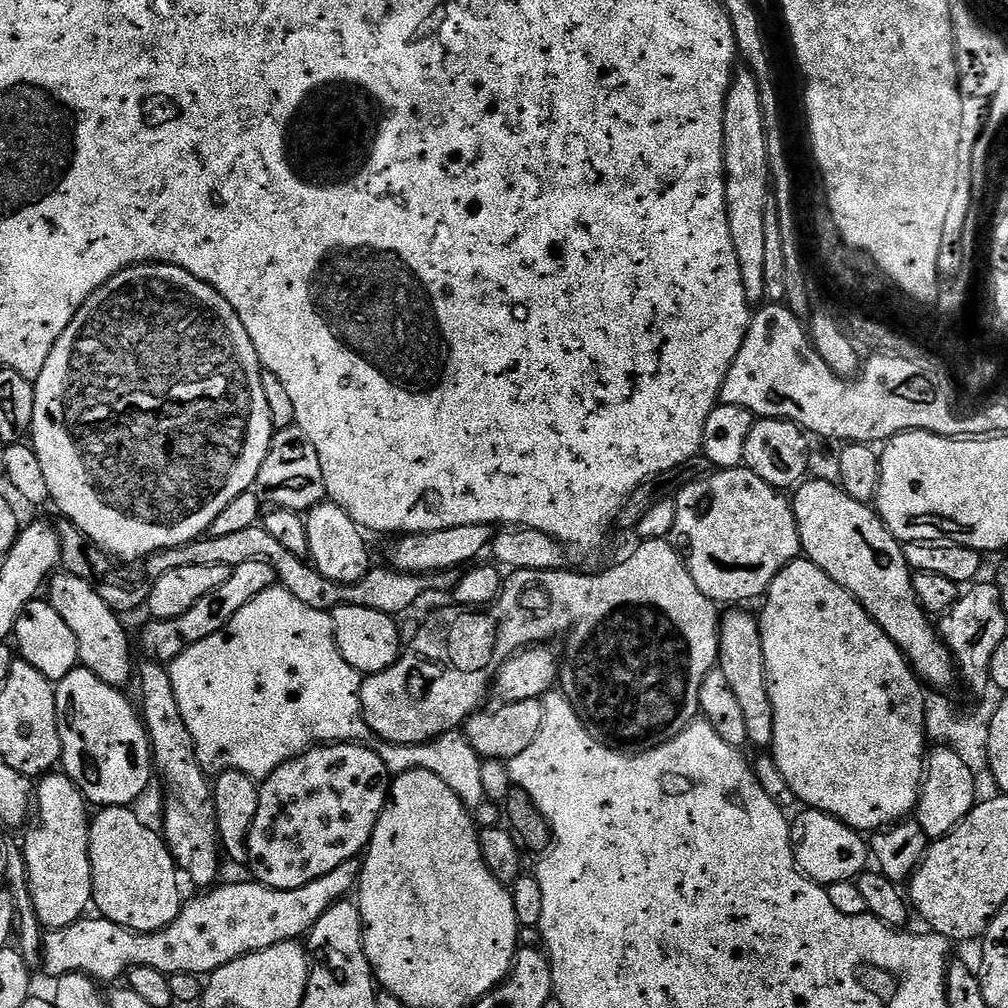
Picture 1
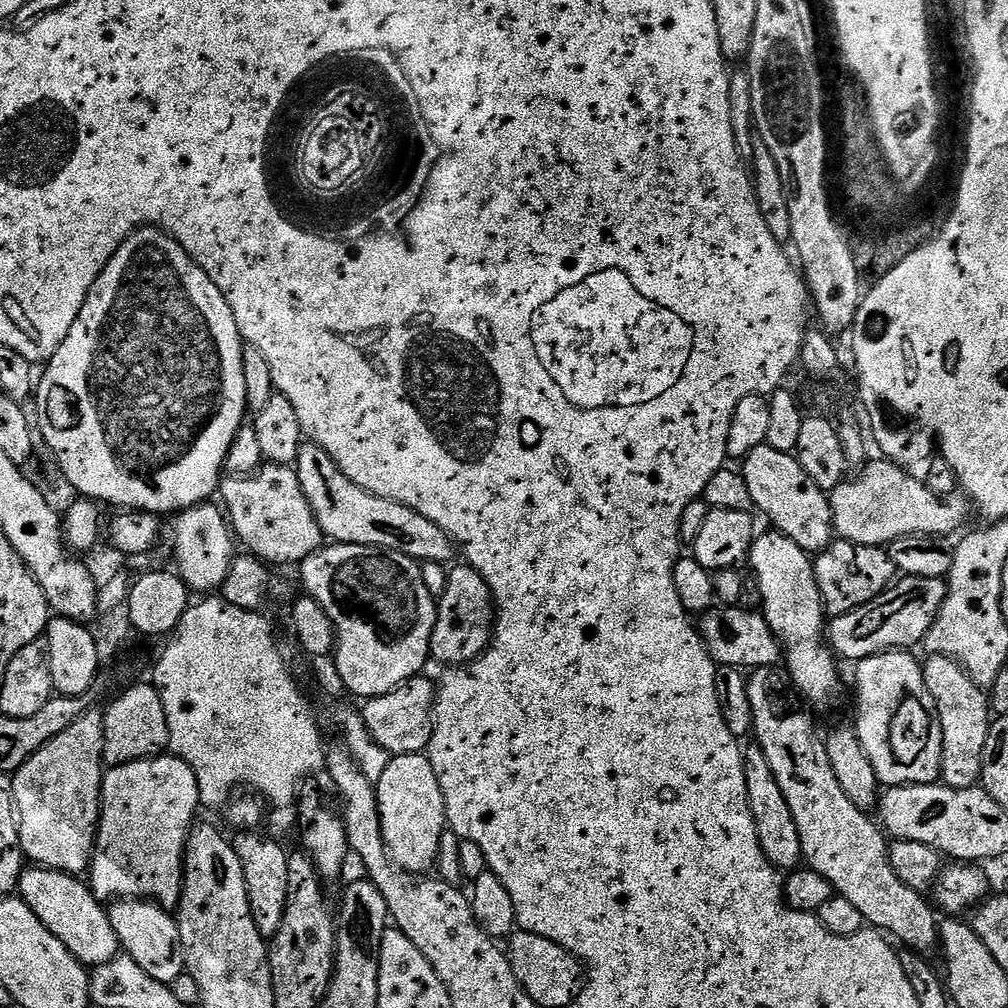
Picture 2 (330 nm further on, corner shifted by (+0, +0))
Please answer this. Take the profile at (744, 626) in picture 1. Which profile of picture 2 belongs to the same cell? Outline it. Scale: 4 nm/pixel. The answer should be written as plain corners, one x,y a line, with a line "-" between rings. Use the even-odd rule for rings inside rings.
749,743
743,749
744,773
746,774
746,798
750,802
750,814
758,830
758,842
762,846
762,854
775,868
795,870
801,867
802,838
798,838
798,825
794,823
794,814
790,814
790,805
786,802
786,794
778,787
778,778
774,778
774,770
770,770
770,762
766,762
766,754
759,744

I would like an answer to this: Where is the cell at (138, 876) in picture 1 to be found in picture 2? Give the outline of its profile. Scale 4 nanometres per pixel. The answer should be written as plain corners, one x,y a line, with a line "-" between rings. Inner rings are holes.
121,898
107,905
110,926
114,926
114,934
118,934
123,955
138,962
154,982
172,985
174,978
185,975
184,951
182,950
182,934
176,924
176,917
169,909
160,907
155,902

